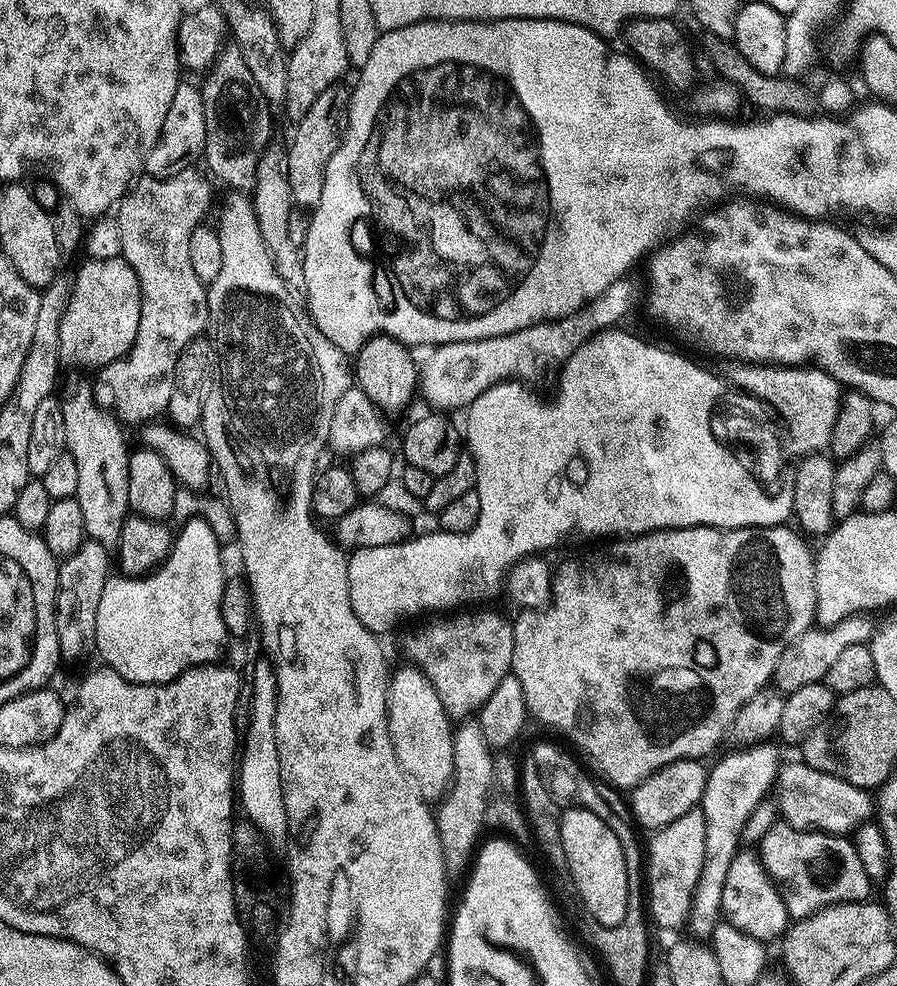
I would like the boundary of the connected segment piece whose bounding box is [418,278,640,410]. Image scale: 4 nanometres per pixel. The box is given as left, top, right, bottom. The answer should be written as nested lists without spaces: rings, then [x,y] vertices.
[[[625,278],[606,286],[598,298],[594,298],[586,306],[582,306],[574,314],[563,316],[560,320],[546,320],[543,324],[532,324],[528,328],[523,328],[510,334],[502,334],[494,338],[485,340],[463,340],[462,342],[450,342],[449,344],[438,344],[431,349],[432,352],[425,360],[422,360],[422,367],[418,372],[418,384],[426,395],[432,399],[438,410],[448,410],[444,408],[467,409],[468,405],[478,398],[490,386],[500,384],[504,380],[518,380],[521,382],[533,382],[539,376],[548,376],[563,366],[566,361],[592,336],[597,336],[599,332],[612,330],[623,316],[628,316],[636,308],[636,303],[640,300],[640,288],[632,281],[632,278]]]

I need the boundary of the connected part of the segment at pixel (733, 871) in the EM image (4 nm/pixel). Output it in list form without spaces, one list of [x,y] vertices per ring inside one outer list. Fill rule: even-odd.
[[[748,846],[741,847],[736,853],[734,862],[730,862],[730,870],[726,874],[726,886],[722,886],[720,911],[727,923],[738,926],[738,930],[750,934],[750,938],[758,938],[765,942],[779,941],[790,927],[790,917],[784,899],[780,897],[778,885],[764,869],[759,851]]]

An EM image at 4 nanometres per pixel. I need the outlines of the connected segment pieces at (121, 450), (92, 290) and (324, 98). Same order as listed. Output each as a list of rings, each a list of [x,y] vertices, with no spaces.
[[[76,380],[60,400],[64,447],[78,466],[78,490],[75,500],[82,506],[82,522],[87,539],[97,540],[102,547],[115,549],[120,541],[124,520],[130,515],[128,495],[128,453],[130,445],[124,441],[125,429],[119,420],[96,401],[91,383]]]
[[[120,256],[85,261],[74,274],[70,302],[60,327],[60,355],[65,361],[99,370],[132,349],[138,334],[140,283],[138,274]]]
[[[344,82],[332,84],[314,101],[314,106],[306,110],[306,114],[295,125],[296,133],[292,136],[292,145],[286,148],[288,165],[288,181],[292,191],[293,205],[305,210],[316,207],[322,198],[322,186],[326,182],[327,166],[332,155],[344,139],[344,131],[348,122],[349,85]]]

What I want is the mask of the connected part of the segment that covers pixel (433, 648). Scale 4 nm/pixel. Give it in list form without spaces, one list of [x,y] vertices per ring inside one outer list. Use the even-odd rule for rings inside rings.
[[[464,610],[420,628],[408,640],[408,656],[434,686],[449,717],[468,718],[494,694],[498,682],[512,670],[514,638],[512,624],[496,612]],[[452,616],[452,617],[451,617]],[[448,619],[449,620],[444,620]]]

